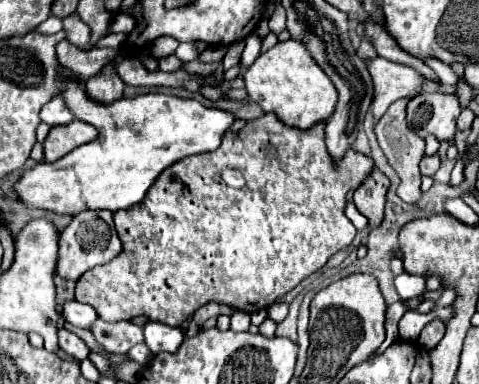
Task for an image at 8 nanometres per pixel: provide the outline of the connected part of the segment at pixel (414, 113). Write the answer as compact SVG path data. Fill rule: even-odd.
M425 93L417 95L407 105L407 121L419 137L435 135L439 141L451 139L455 133L455 123L461 113L459 99L445 93Z

